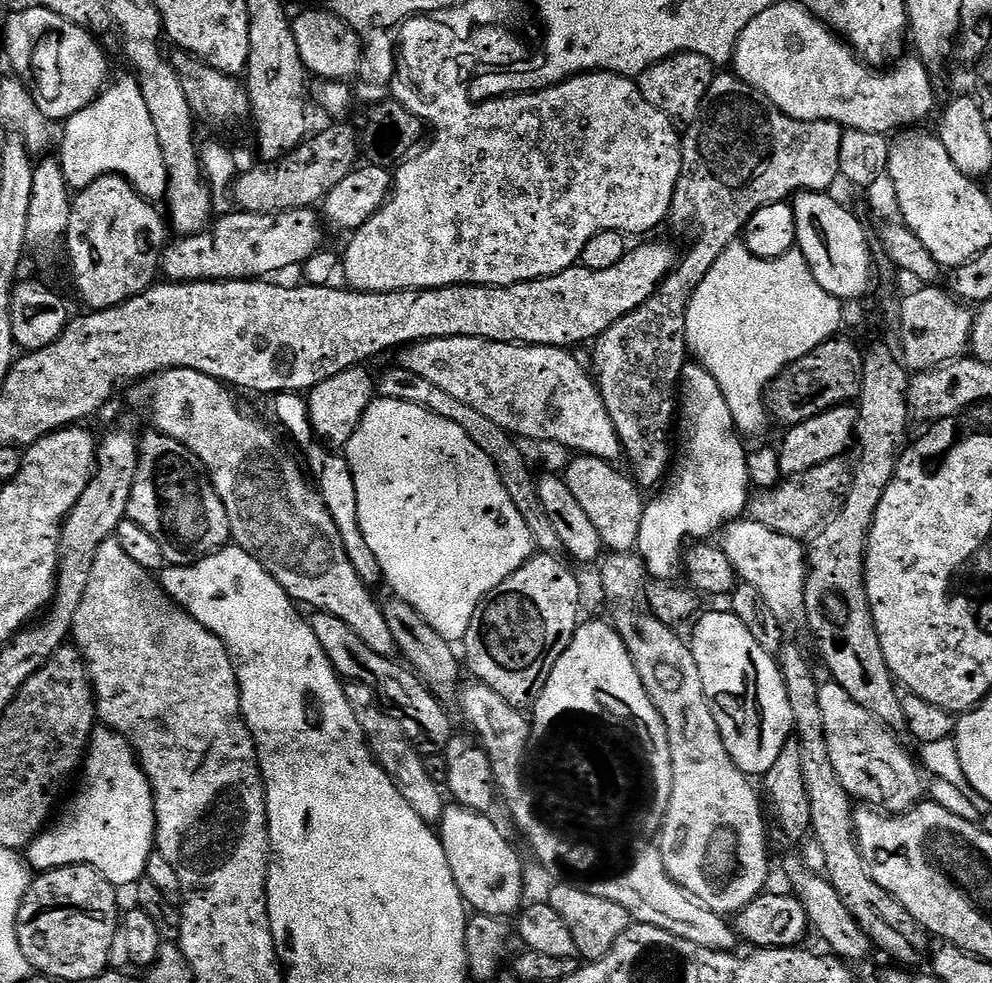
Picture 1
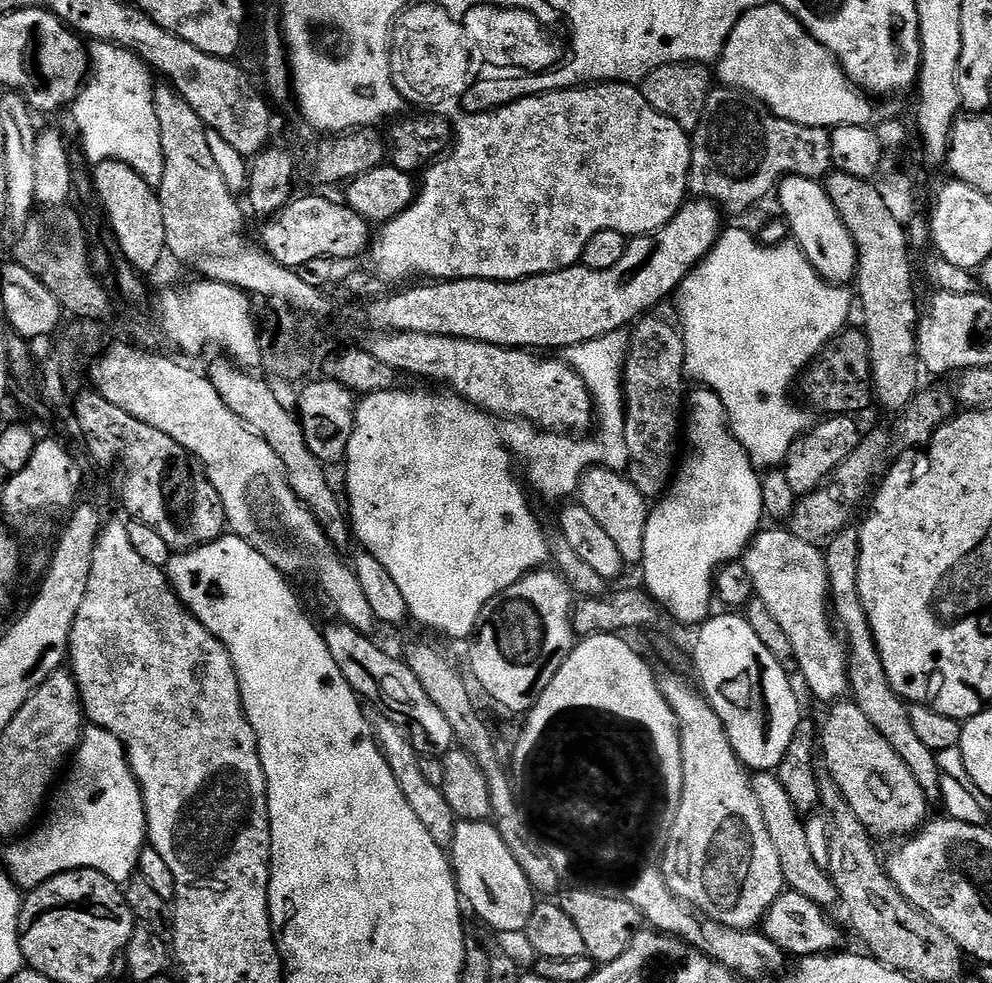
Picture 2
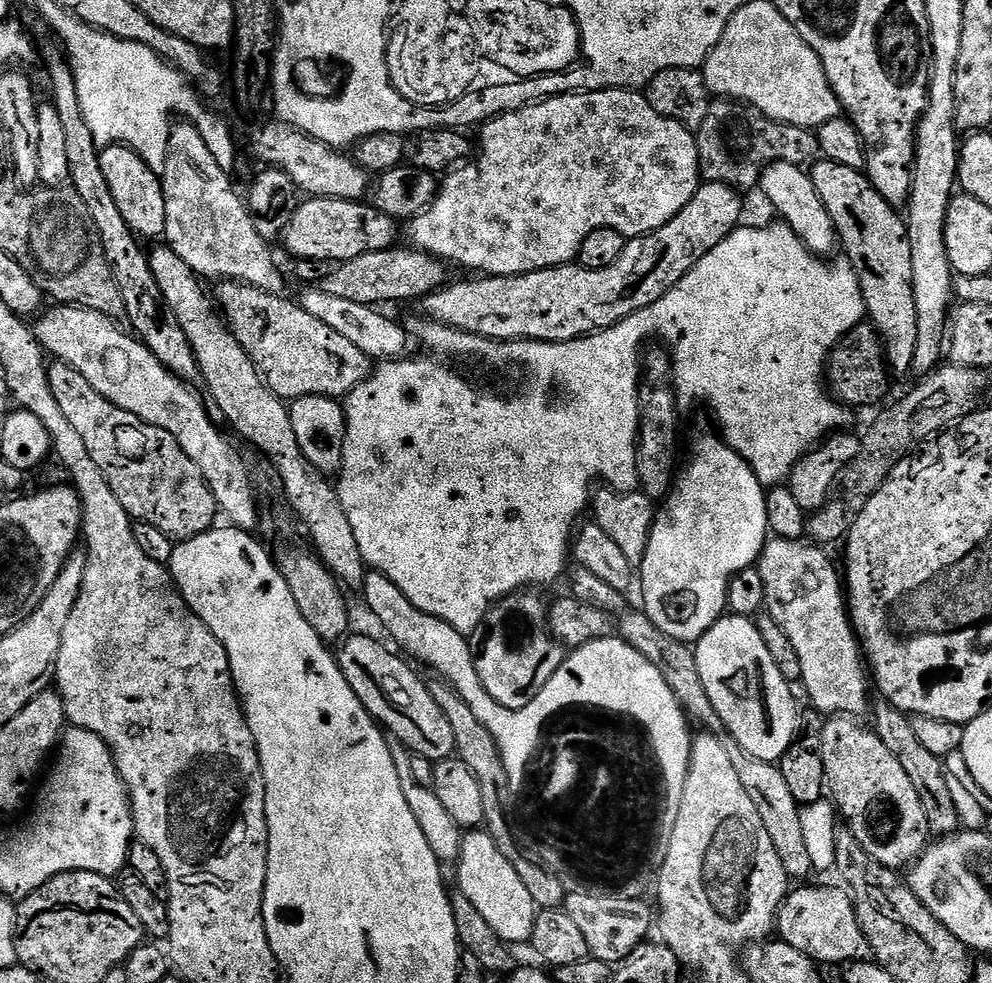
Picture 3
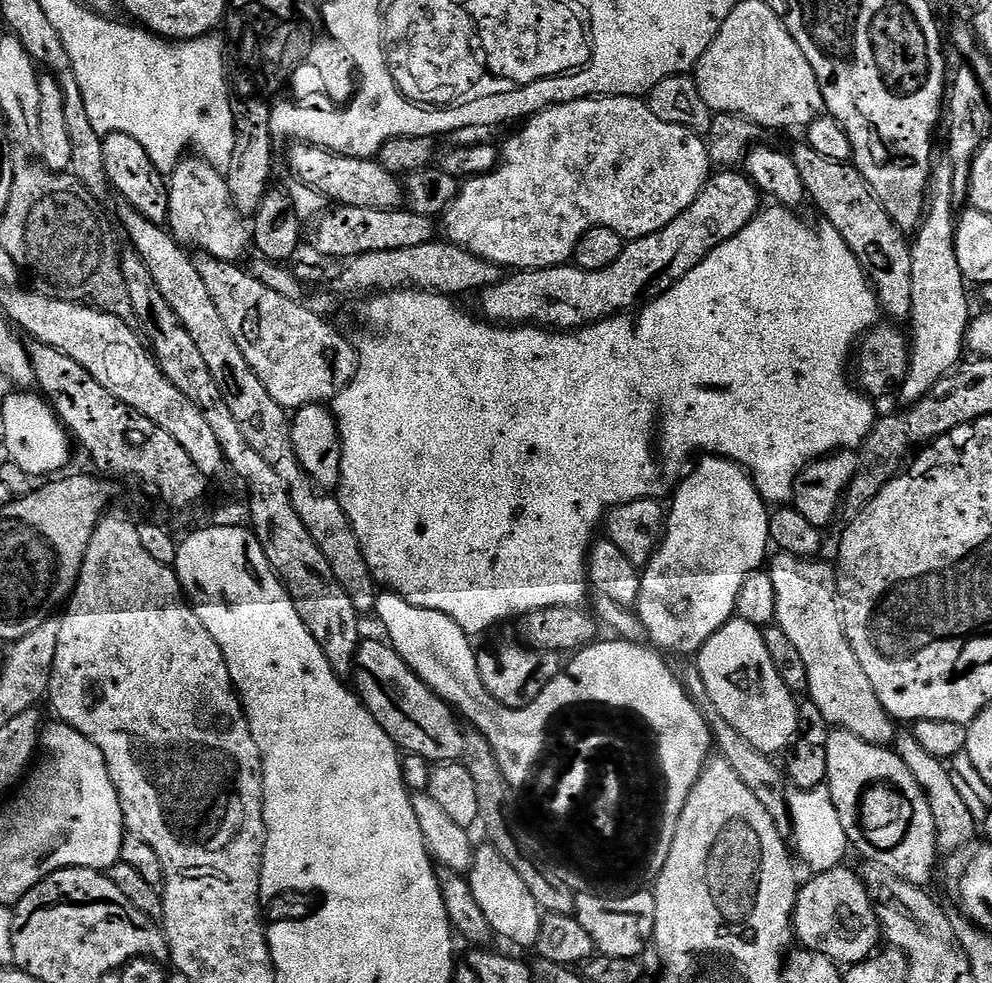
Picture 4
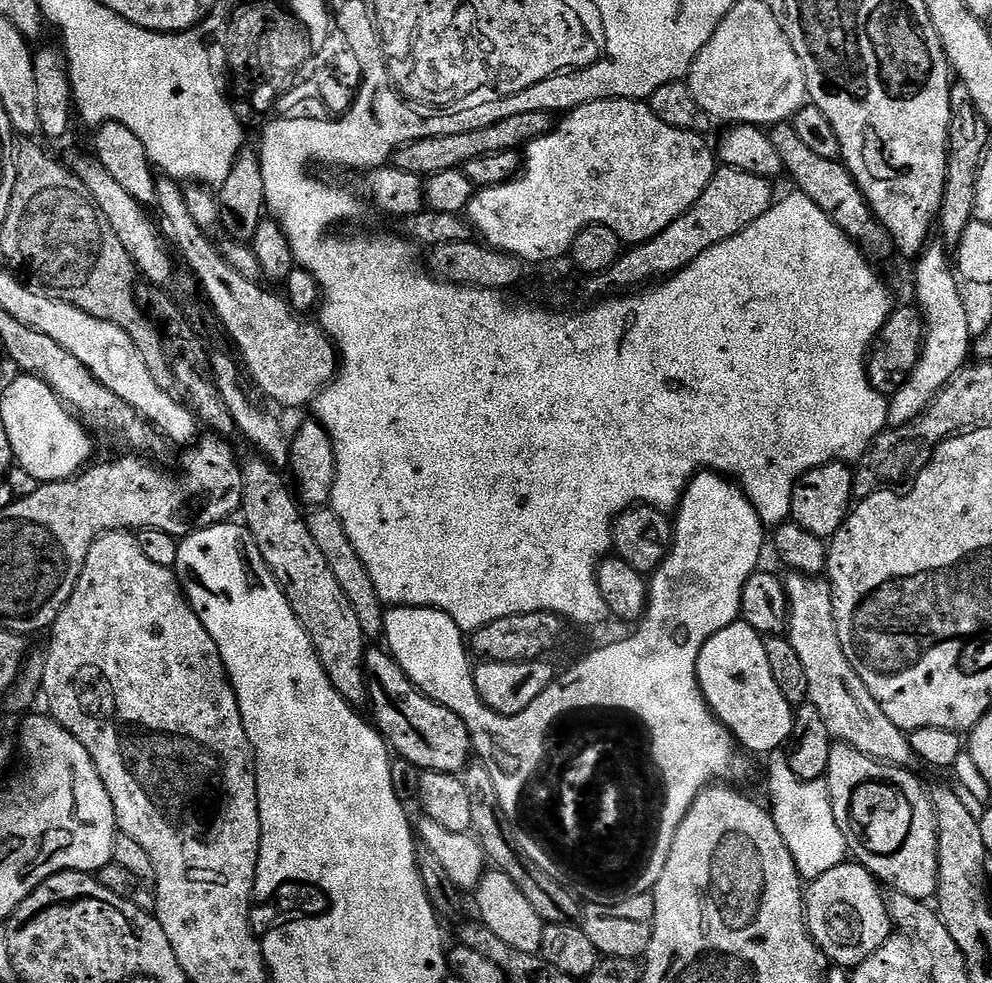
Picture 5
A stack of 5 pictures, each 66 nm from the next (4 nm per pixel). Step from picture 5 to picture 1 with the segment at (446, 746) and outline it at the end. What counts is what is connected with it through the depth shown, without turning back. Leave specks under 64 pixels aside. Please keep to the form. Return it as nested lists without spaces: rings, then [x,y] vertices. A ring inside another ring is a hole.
[[[316,612],[313,617],[310,623],[314,638],[318,638],[326,658],[330,658],[333,668],[345,681],[373,688],[376,697],[389,713],[395,714],[401,721],[409,720],[410,723],[417,724],[430,743],[447,745],[454,735],[454,729],[444,713],[447,712],[445,705],[432,695],[432,691],[416,677],[415,672],[403,663],[395,664],[395,659],[374,654],[374,650],[370,650],[370,646],[366,646],[366,642],[362,642],[362,638],[358,638],[358,634],[354,634],[354,630],[342,622],[342,618],[334,618],[334,614],[329,612]]]

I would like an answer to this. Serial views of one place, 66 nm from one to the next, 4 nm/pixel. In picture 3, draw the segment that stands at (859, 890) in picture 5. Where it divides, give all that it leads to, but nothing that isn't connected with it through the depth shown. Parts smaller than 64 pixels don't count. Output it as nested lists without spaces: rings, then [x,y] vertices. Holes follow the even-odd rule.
[[[796,886],[789,891],[788,895],[784,897],[784,903],[780,905],[780,912],[776,915],[776,923],[774,925],[775,931],[778,933],[779,939],[785,940],[790,946],[794,946],[794,950],[802,950],[802,954],[806,954],[812,960],[824,964],[844,964],[849,962],[856,962],[861,959],[860,956],[863,952],[866,952],[866,941],[862,934],[862,926],[858,922],[858,914],[856,913],[856,907],[852,905],[851,895],[843,887],[840,888],[800,888],[804,886]]]

